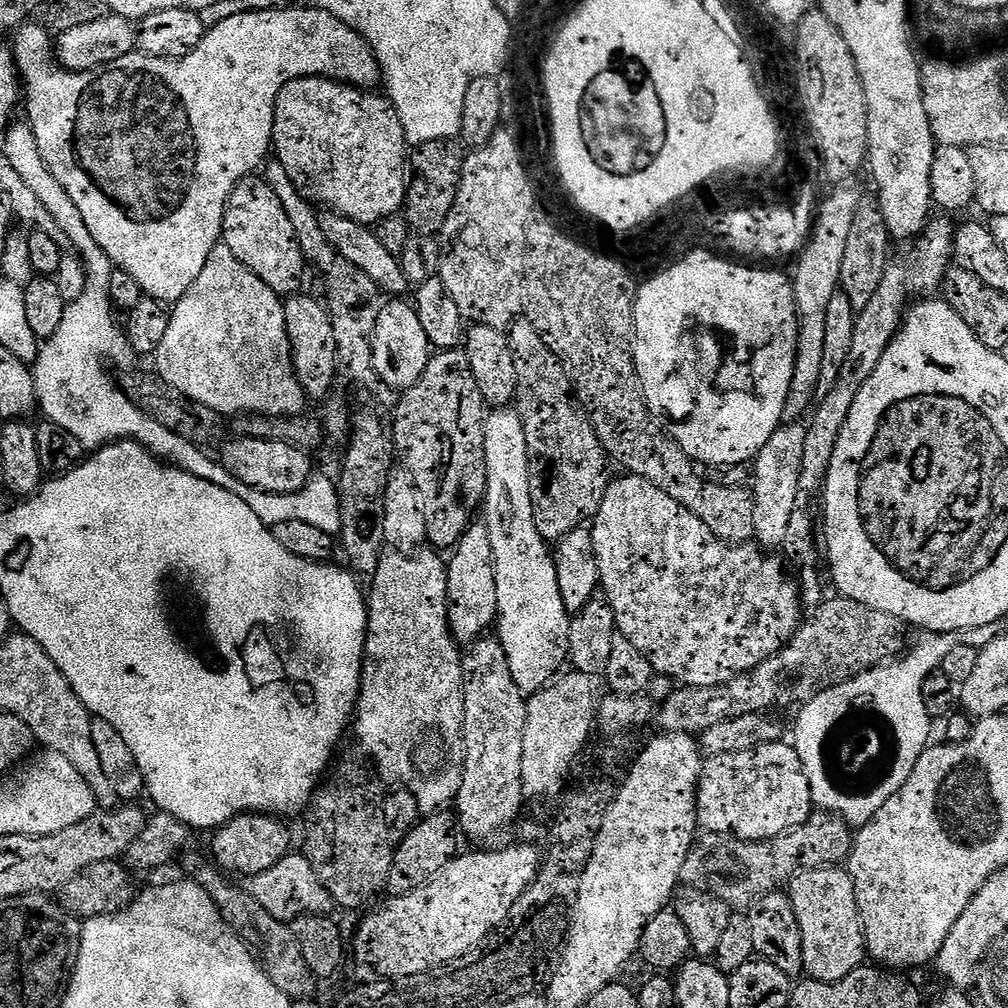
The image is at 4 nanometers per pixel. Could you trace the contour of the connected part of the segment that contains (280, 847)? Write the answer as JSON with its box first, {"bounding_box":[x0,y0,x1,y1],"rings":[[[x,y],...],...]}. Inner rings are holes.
{"bounding_box":[210,812,290,878],"rings":[[[241,812],[240,815],[233,816],[231,820],[215,829],[211,833],[212,852],[210,851],[210,856],[216,867],[233,877],[247,878],[261,874],[264,870],[281,862],[290,852],[288,828],[282,821],[275,820],[272,816],[275,815],[264,812]]]}

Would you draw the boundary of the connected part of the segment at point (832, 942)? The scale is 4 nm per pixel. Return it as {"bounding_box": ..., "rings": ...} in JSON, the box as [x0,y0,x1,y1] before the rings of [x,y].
{"bounding_box":[786,867,865,984],"rings":[[[843,867],[809,868],[798,872],[787,885],[786,895],[794,906],[794,914],[798,918],[798,930],[802,930],[804,972],[811,979],[833,984],[846,978],[854,969],[865,963],[864,927],[860,921],[860,911],[854,894],[854,882]]]}

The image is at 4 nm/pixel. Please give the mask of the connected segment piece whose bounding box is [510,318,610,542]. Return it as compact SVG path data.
M527 318L511 325L510 343L516 371L514 407L526 432L534 522L546 542L559 542L570 530L587 525L600 509L610 483L604 465L606 453L594 426L576 403L566 370Z

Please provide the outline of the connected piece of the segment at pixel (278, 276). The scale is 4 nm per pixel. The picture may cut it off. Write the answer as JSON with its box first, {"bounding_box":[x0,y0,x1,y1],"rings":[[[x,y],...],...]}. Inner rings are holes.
{"bounding_box":[222,174,306,298],"rings":[[[253,174],[239,180],[230,194],[224,207],[224,231],[222,242],[270,290],[274,290],[281,298],[288,298],[297,291],[300,275],[304,272],[306,257],[296,241],[296,231],[286,218],[286,210],[282,210],[282,202],[278,202],[278,194],[270,190],[267,179]]]}

